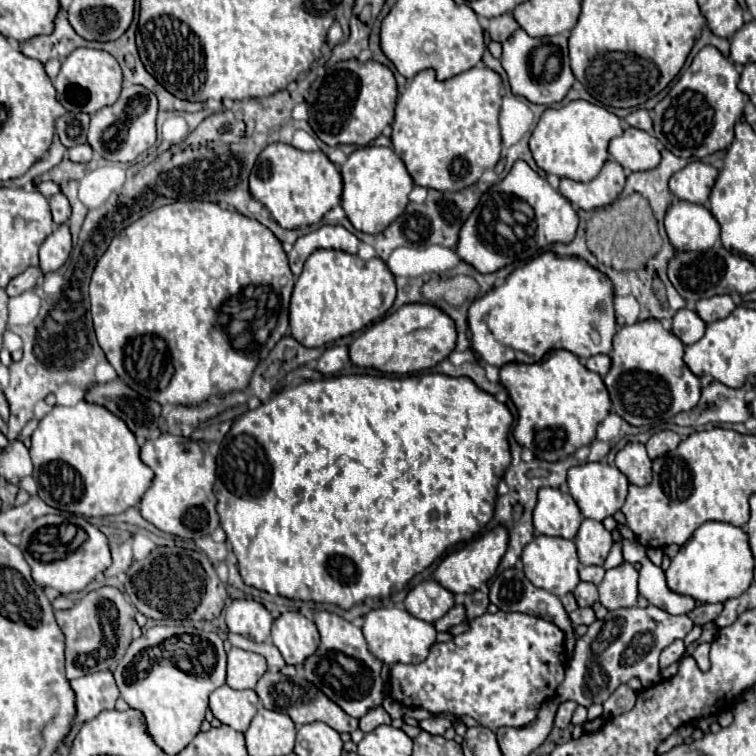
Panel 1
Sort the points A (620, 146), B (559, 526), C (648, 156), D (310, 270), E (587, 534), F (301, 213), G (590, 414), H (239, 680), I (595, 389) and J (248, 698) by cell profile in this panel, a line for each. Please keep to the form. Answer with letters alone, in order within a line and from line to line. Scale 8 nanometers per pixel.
A C
B
D
E
F
G I
H
J

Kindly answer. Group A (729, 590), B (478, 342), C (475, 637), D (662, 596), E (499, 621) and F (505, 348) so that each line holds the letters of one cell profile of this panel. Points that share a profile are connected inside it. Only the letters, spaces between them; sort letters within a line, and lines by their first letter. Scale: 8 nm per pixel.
A
B F
C E
D

